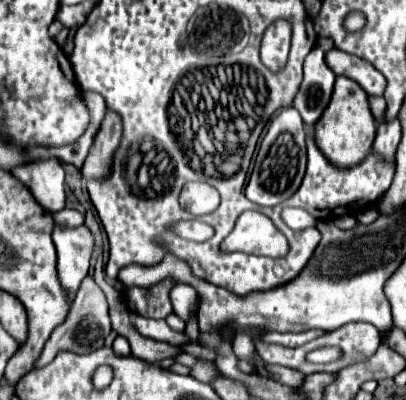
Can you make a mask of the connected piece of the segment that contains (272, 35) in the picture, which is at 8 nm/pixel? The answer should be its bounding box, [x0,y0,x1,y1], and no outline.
[261,19,292,73]

